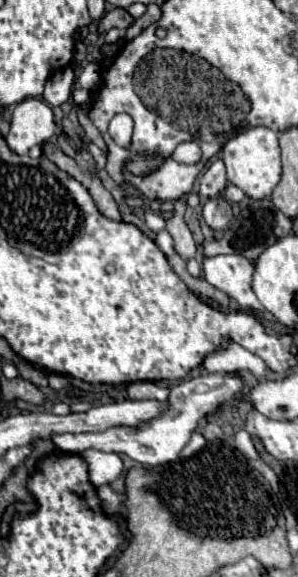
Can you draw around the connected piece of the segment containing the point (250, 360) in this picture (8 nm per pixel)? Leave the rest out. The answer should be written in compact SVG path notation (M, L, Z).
M223 339L219 349L215 349L211 355L205 357L203 361L203 369L207 369L209 373L221 373L221 371L251 371L257 377L267 375L267 365L263 359L259 359L257 355L249 353L247 349L243 349L239 343L231 341L231 339Z

